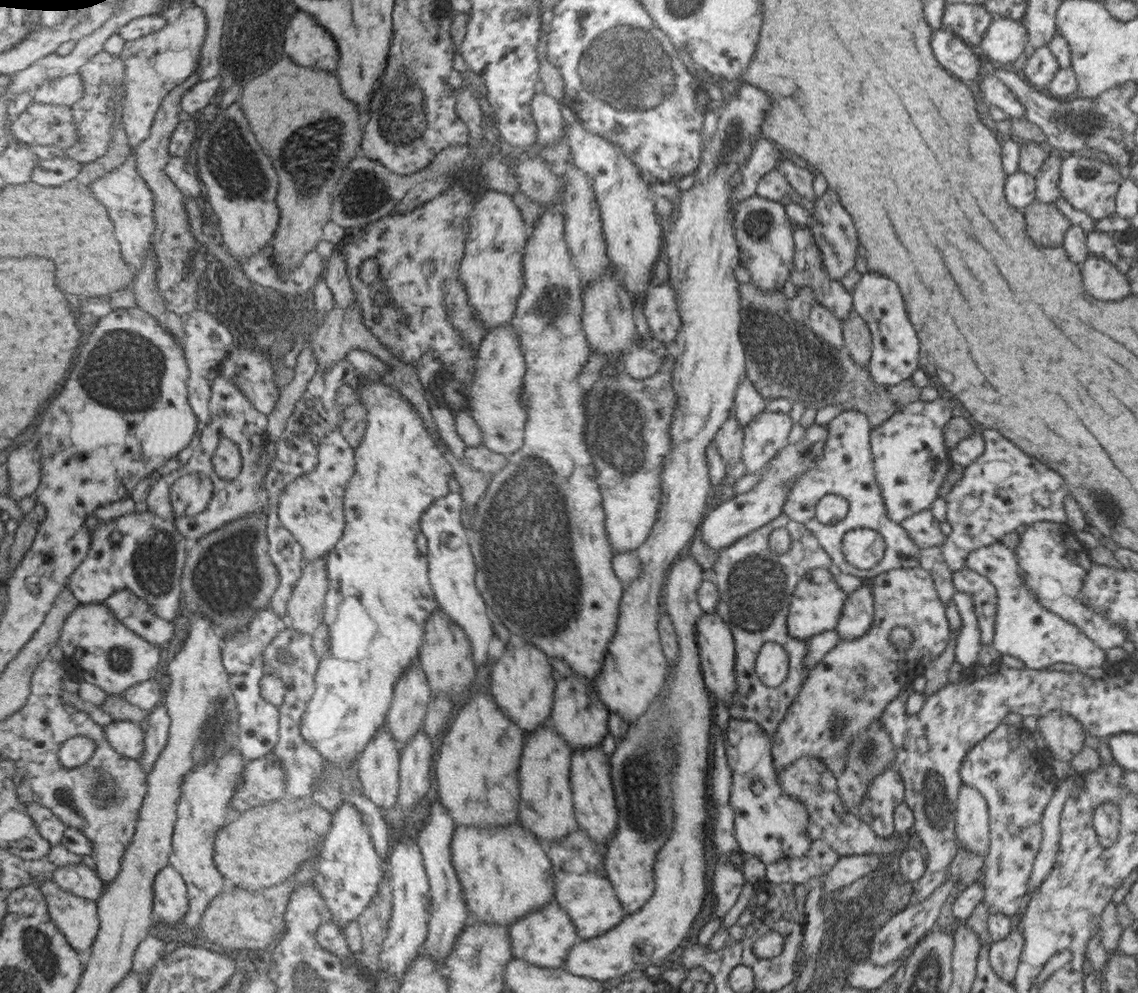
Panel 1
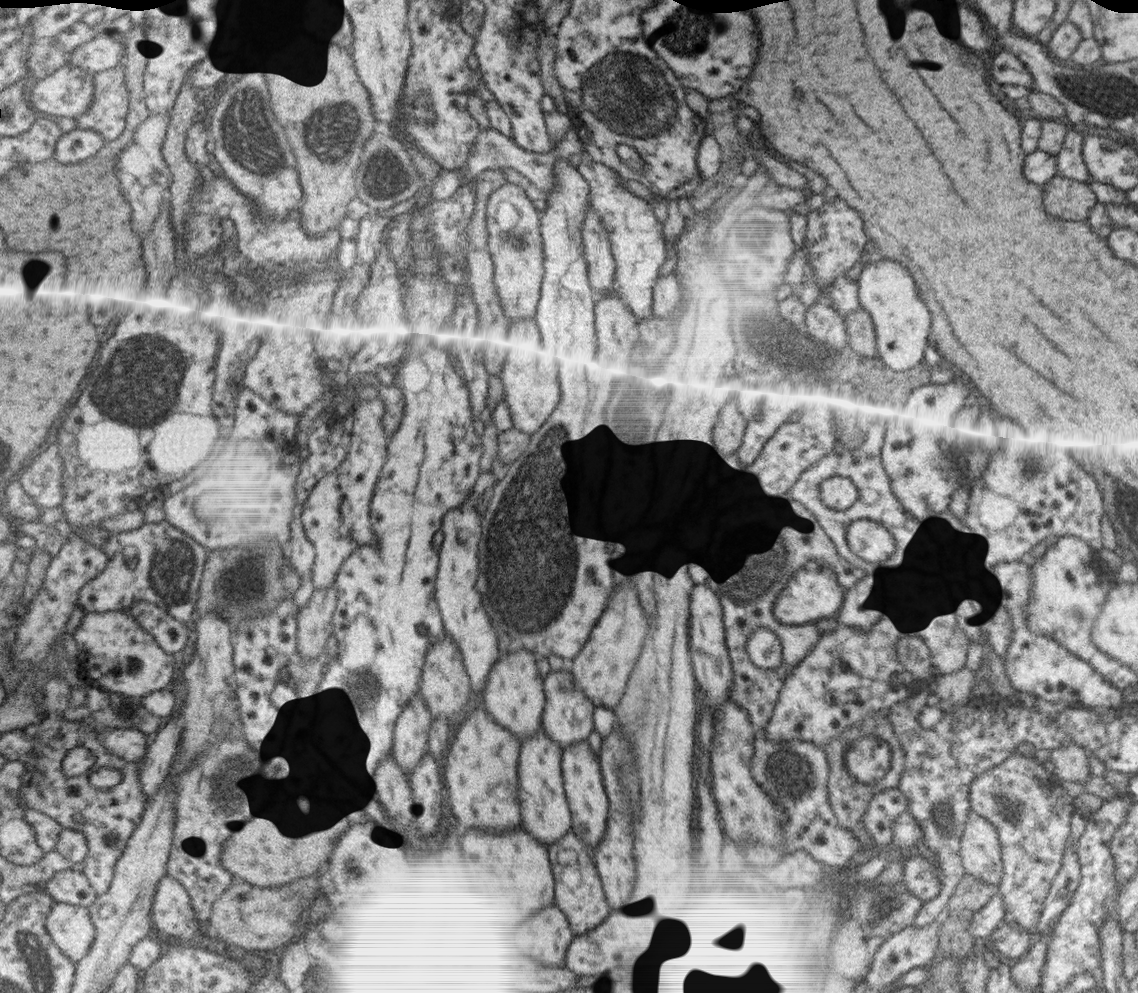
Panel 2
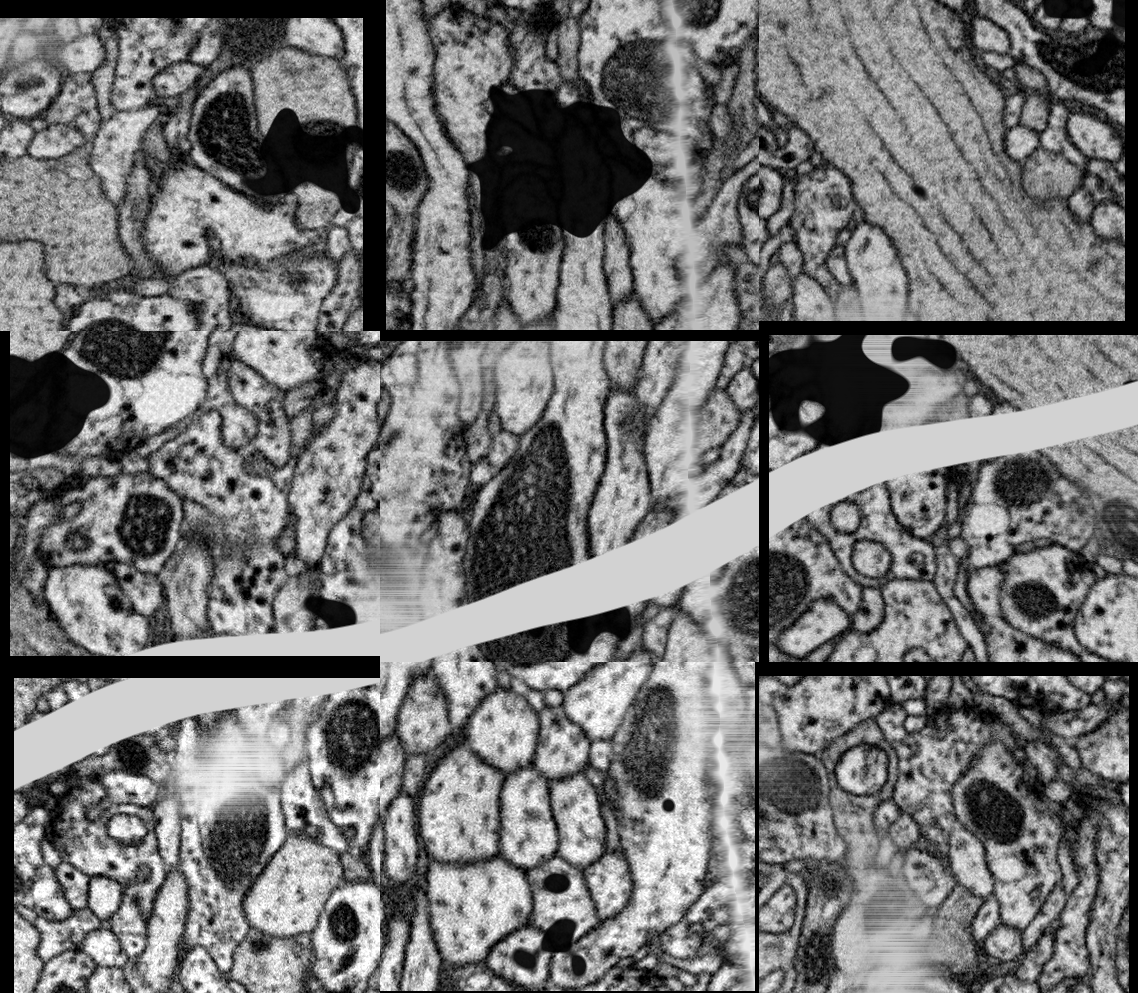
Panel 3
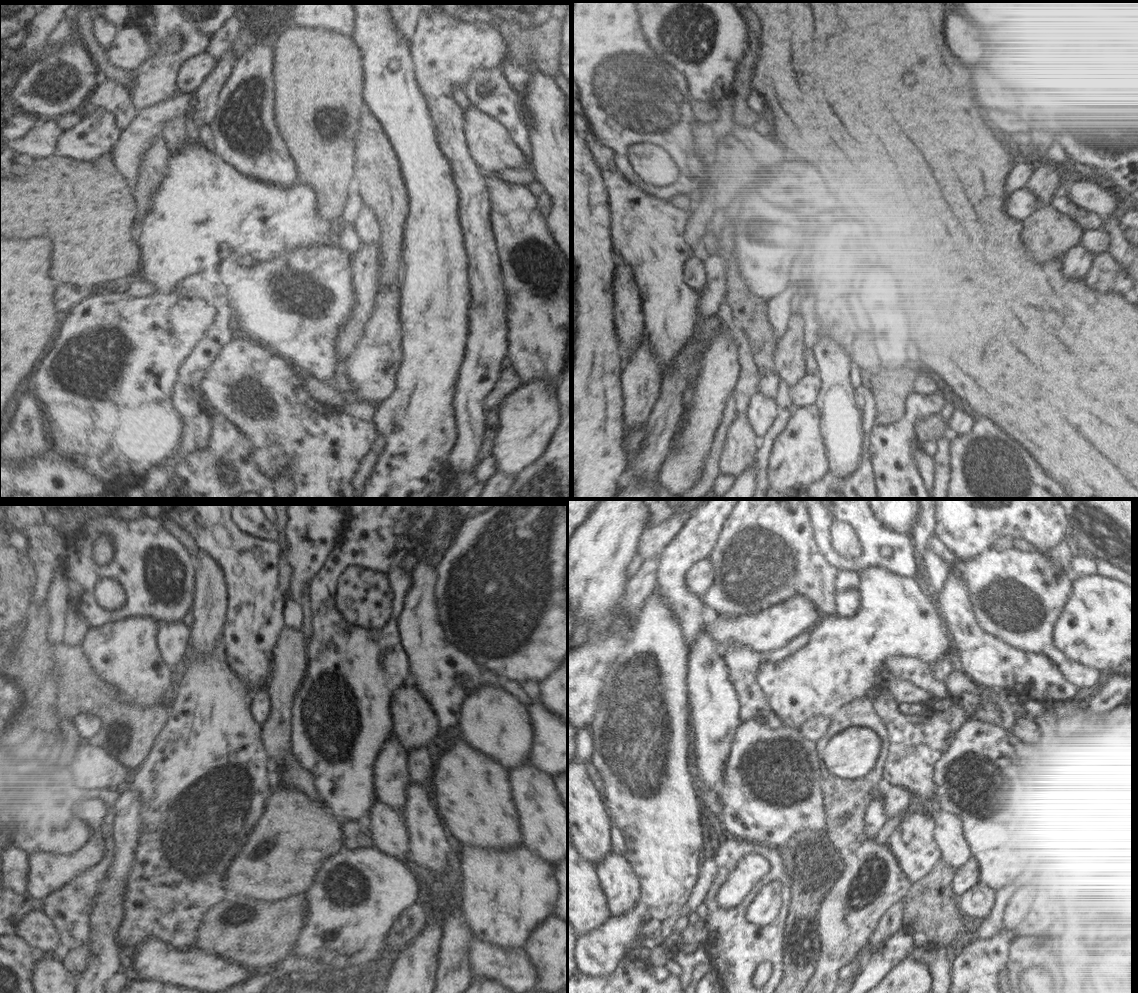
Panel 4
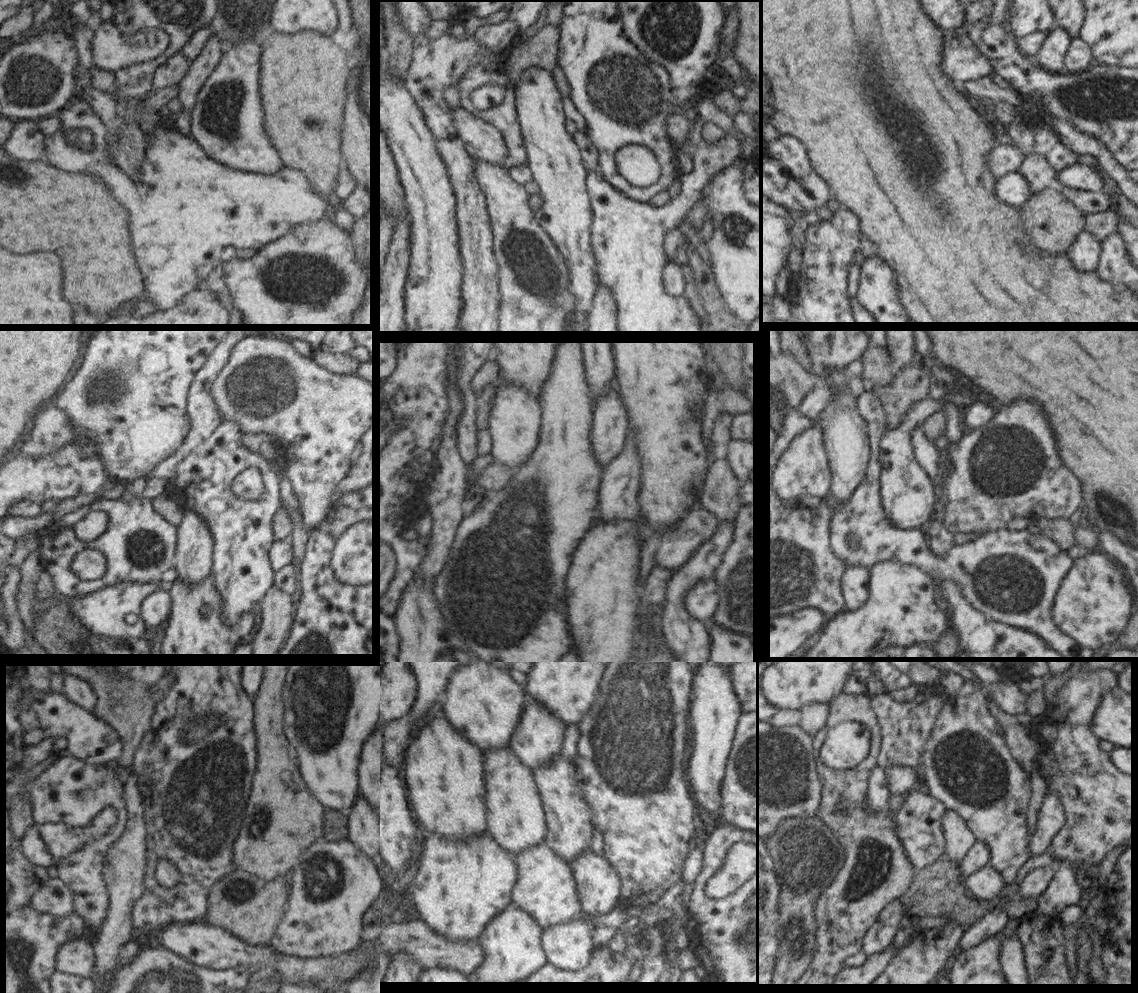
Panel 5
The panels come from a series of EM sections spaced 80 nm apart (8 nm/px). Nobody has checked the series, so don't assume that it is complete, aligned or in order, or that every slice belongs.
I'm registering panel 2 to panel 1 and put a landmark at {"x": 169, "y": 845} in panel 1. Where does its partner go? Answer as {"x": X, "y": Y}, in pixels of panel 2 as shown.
{"x": 170, "y": 851}

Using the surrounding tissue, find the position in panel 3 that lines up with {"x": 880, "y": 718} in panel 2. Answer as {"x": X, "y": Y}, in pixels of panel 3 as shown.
{"x": 871, "y": 732}

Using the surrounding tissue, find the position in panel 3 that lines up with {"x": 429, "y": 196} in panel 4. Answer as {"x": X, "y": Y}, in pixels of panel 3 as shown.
{"x": 442, "y": 181}

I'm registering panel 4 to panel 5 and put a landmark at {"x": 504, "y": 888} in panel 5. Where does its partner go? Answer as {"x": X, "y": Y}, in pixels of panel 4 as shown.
{"x": 545, "y": 907}

